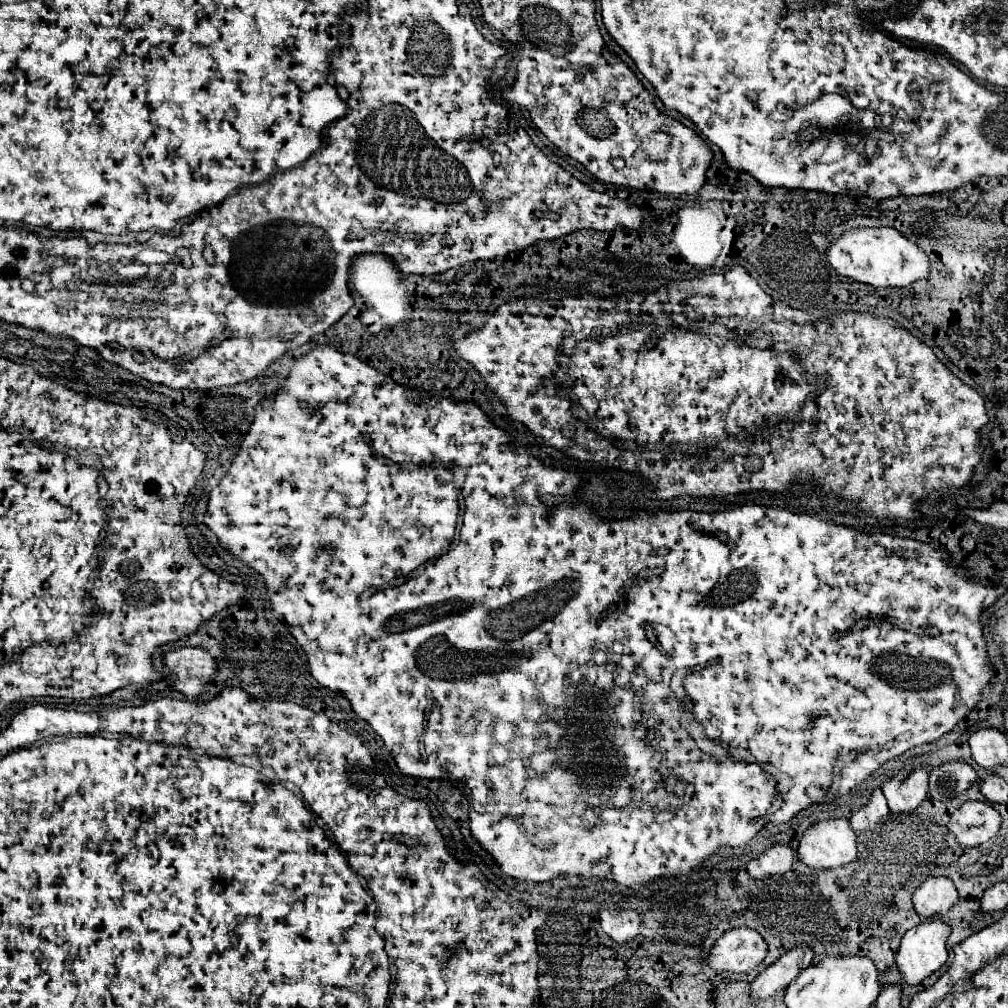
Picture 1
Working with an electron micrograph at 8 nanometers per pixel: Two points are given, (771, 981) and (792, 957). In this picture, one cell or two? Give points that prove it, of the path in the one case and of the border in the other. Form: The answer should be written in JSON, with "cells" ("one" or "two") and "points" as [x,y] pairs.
{"cells":"one","points":[[780,977]]}

